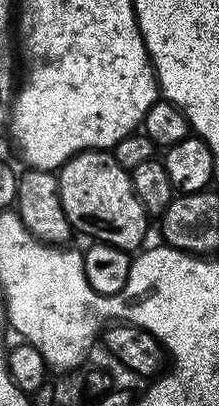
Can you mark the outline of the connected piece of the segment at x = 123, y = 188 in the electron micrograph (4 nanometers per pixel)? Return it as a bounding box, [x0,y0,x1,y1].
[57,150,135,252]

